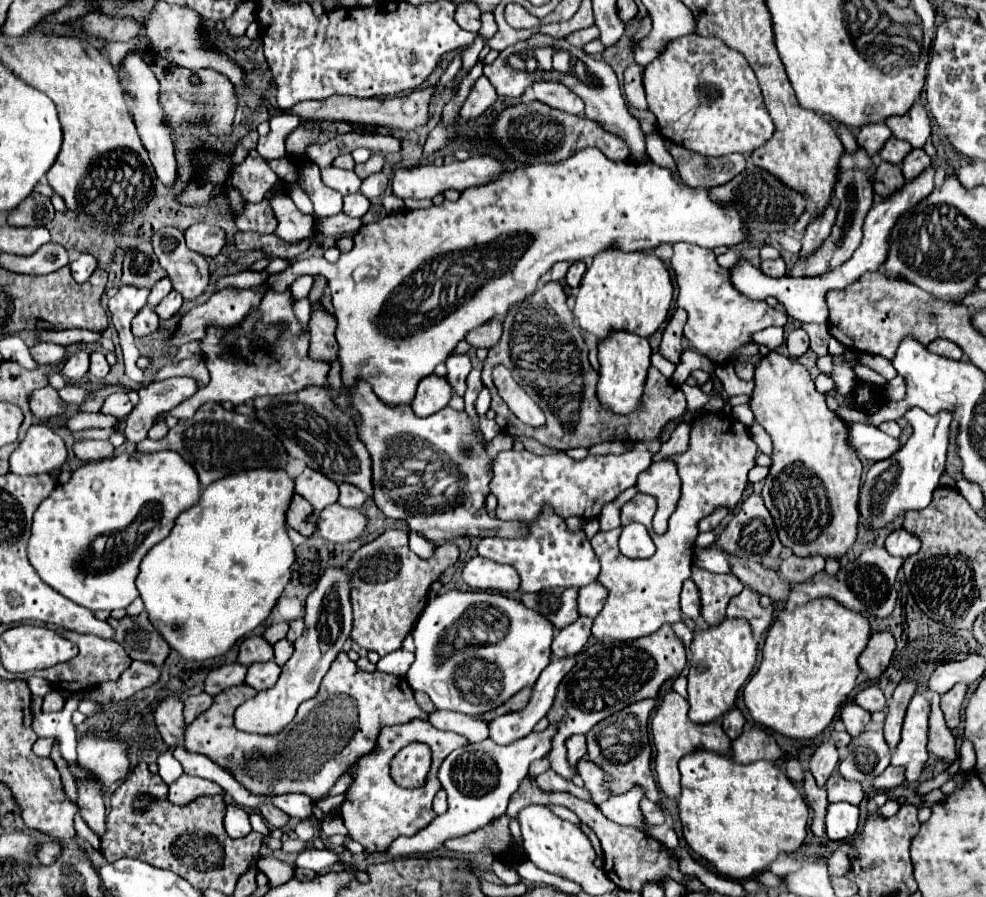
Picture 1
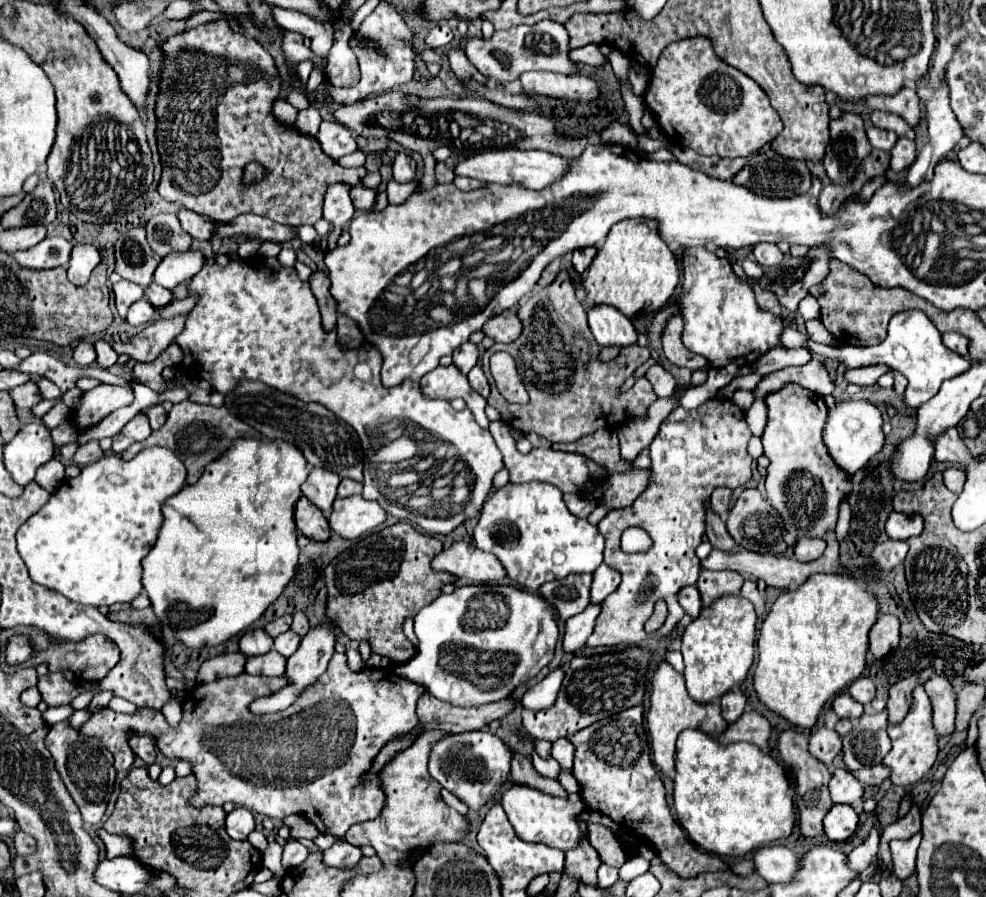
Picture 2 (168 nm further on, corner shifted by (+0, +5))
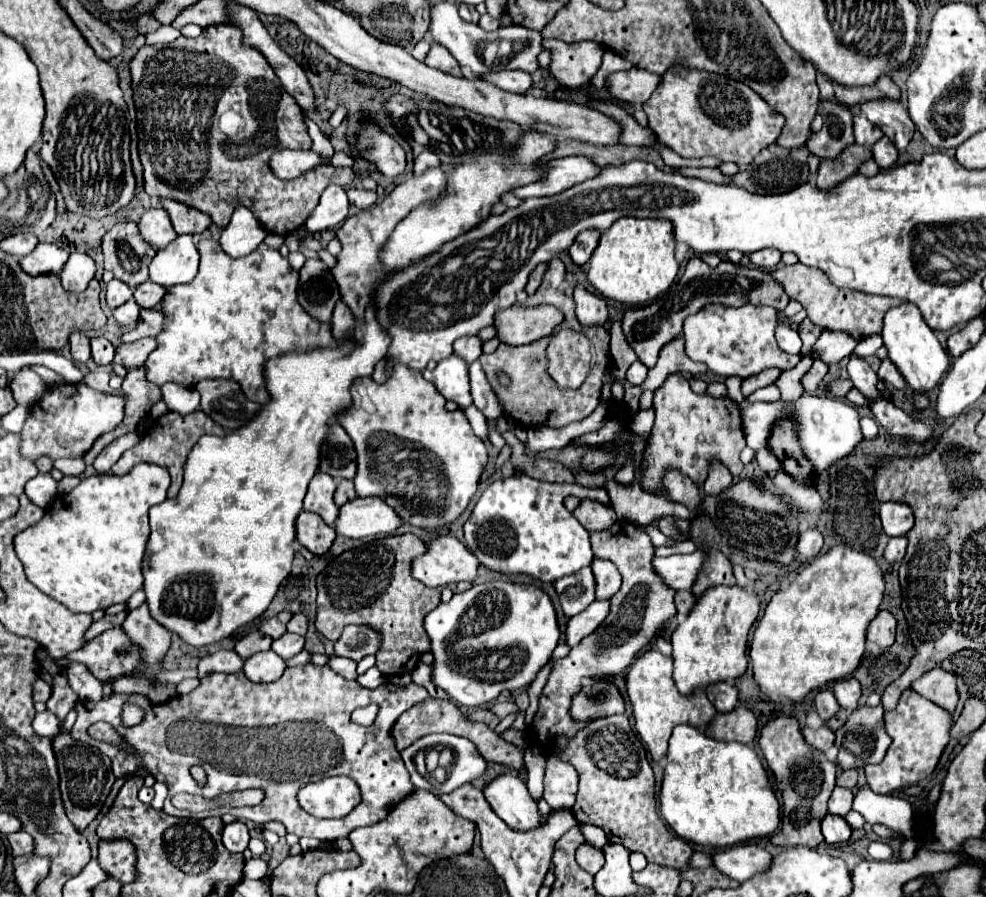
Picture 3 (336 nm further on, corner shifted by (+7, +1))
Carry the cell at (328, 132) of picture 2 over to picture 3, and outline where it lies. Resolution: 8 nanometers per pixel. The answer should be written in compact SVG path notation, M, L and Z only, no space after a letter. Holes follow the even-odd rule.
M283 149L271 156L269 166L277 178L291 180L315 168L319 162L321 158L313 150Z

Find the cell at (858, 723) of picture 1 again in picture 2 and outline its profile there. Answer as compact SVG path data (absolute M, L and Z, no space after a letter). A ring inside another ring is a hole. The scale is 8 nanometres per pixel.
M844 692L844 694L838 694L838 696L834 698L834 702L832 702L832 710L834 710L840 718L848 718L848 720L856 722L856 720L862 716L864 706L858 704L848 692Z

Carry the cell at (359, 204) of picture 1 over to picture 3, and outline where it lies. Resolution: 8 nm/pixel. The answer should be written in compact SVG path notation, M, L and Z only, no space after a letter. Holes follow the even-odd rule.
M349 188L347 190L349 202L355 204L359 210L371 208L377 202L377 192L369 192L369 190L357 190L357 188Z

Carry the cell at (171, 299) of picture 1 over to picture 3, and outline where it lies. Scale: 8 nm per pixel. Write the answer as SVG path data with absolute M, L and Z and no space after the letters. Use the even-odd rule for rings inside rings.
M147 280L147 282L143 282L143 284L139 284L139 286L135 288L133 298L135 298L135 302L137 302L141 308L155 308L155 306L161 302L163 294L165 294L165 288L163 288L163 286Z

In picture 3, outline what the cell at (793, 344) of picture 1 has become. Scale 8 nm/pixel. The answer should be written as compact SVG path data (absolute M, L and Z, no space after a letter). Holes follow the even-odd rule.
M805 318L805 320L799 324L799 336L801 336L801 340L803 340L803 350L801 350L803 356L815 358L813 344L817 342L817 338L819 338L821 332L823 332L823 328L817 326L817 324L813 324L809 318Z

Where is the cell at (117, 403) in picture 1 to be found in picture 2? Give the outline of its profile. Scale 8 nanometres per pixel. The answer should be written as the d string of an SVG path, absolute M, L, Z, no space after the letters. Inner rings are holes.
M100 384L94 390L84 392L80 406L72 412L72 420L76 428L84 430L98 424L110 412L122 406L130 406L132 400L134 400L132 390L122 386L112 386L112 384Z

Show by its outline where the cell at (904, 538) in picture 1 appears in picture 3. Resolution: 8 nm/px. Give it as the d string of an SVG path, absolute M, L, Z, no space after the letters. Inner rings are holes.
M883 502L879 516L887 536L905 536L913 528L913 510L903 502Z

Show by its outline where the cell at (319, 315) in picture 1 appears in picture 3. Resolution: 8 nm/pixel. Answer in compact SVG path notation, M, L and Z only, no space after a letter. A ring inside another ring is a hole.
M309 258L299 270L299 304L317 320L331 322L333 306L341 298L333 274L319 258Z

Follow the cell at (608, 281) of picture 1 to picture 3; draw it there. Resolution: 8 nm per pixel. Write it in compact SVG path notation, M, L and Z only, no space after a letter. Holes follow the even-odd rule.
M619 218L603 234L599 234L599 230L585 230L575 238L569 254L579 266L583 266L591 258L587 274L591 286L597 288L601 296L623 302L627 306L651 304L673 284L679 272L679 264L675 260L673 224L663 218Z

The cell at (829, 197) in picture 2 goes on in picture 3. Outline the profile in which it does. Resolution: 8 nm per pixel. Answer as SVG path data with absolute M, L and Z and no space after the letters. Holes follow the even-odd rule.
M859 144L847 146L847 150L843 150L843 154L839 154L837 158L821 160L817 186L819 188L831 188L831 186L839 184L841 180L855 174L857 168L869 158L871 158L871 152L865 146L859 146Z

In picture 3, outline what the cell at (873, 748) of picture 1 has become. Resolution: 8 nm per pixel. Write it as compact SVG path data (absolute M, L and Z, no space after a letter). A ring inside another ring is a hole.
M859 706L851 712L851 716L847 718L847 722L835 732L837 734L837 748L839 748L839 758L837 764L847 770L847 768L863 768L865 764L879 764L891 744L891 738L885 732L885 724L883 724L883 706Z

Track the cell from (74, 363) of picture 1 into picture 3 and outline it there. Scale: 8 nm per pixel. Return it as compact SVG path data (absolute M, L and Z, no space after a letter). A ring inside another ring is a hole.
M73 330L71 336L69 336L69 346L71 346L71 354L73 354L73 360L77 364L85 364L89 358L91 358L91 348L89 348L89 338L79 332L79 330Z

